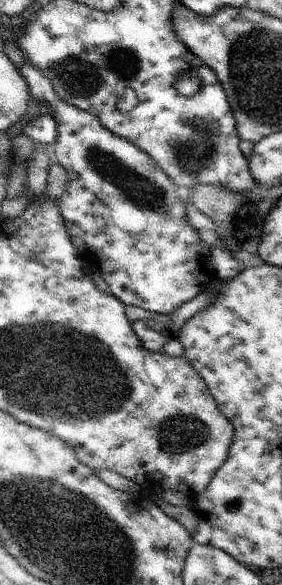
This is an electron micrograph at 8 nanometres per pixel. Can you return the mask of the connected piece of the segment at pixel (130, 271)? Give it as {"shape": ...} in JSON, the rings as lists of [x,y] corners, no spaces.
{"shape":[[[26,60],[25,64],[21,67],[20,73],[26,78],[32,98],[36,102],[47,104],[49,110],[51,110],[49,114],[57,119],[58,137],[55,142],[55,158],[57,158],[58,163],[69,172],[69,184],[67,184],[65,194],[63,194],[63,198],[61,198],[60,213],[64,218],[67,234],[69,238],[72,238],[73,246],[76,246],[77,252],[85,266],[87,266],[91,272],[99,272],[103,280],[107,282],[111,295],[119,298],[124,305],[137,306],[137,308],[142,308],[155,314],[171,314],[173,310],[181,308],[181,306],[189,302],[189,300],[193,300],[193,298],[199,296],[202,292],[207,291],[209,284],[212,284],[213,280],[219,279],[212,265],[212,247],[191,228],[191,224],[189,224],[187,220],[187,212],[185,212],[185,203],[183,200],[179,200],[179,196],[177,196],[178,186],[175,182],[157,166],[157,162],[153,162],[153,158],[149,158],[149,155],[145,154],[143,150],[139,150],[133,142],[129,142],[129,140],[125,140],[125,138],[117,138],[115,134],[111,134],[109,130],[105,130],[105,126],[101,126],[101,122],[99,122],[97,116],[93,116],[93,114],[89,114],[89,112],[83,112],[83,110],[79,110],[75,108],[75,106],[71,106],[64,100],[61,100],[57,94],[55,94],[49,78],[45,78],[43,72],[41,72],[39,68],[35,68],[31,62]]]}

